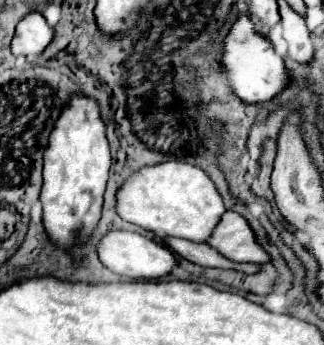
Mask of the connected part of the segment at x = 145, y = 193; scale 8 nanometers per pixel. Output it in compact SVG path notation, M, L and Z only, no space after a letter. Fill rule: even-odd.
M178 161L142 167L118 189L116 197L116 211L124 221L140 225L160 237L182 237L194 243L206 243L226 211L212 179L202 169Z

